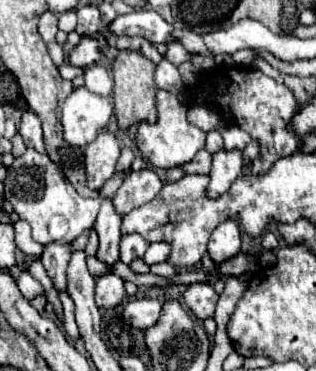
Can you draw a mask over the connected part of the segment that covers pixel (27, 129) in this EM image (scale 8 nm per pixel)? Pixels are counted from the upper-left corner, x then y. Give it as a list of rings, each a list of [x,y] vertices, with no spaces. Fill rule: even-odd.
[[[23,111],[21,115],[21,125],[19,133],[25,141],[27,147],[37,149],[39,153],[45,153],[45,143],[43,143],[43,133],[41,133],[41,121],[33,111]]]

